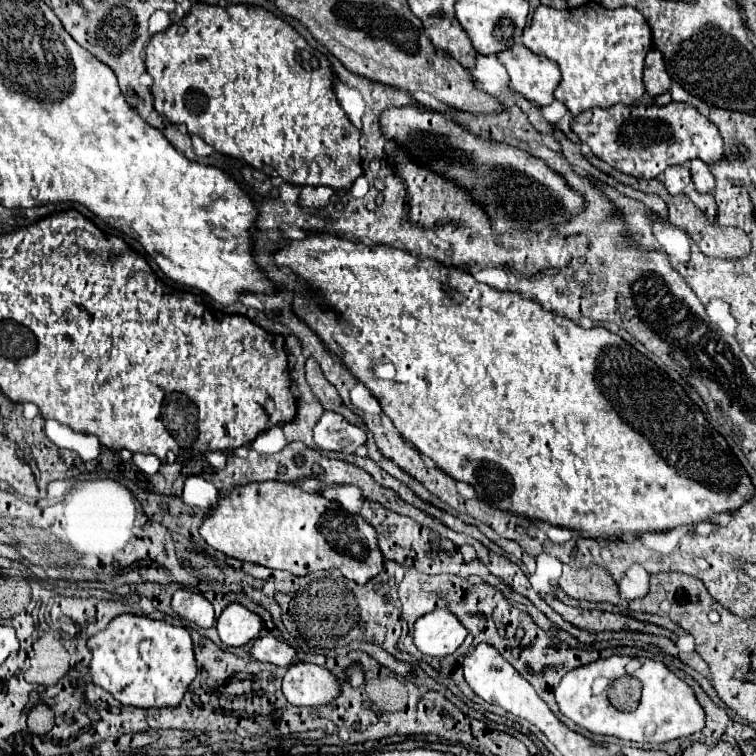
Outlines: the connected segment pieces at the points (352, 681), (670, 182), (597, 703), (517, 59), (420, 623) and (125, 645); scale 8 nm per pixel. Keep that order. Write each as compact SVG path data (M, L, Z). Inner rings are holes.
M352 662L346 670L344 670L344 680L352 686L352 688L360 688L364 684L364 668L360 662Z
M672 166L666 168L662 182L666 184L666 190L674 196L674 194L684 194L690 190L692 180L690 180L690 170L686 166Z
M610 656L606 660L596 660L596 662L578 666L576 670L570 670L562 678L560 686L556 688L556 702L560 706L560 712L572 722L576 722L578 726L594 734L616 736L632 742L650 742L650 744L684 738L694 732L700 732L706 726L706 714L702 712L702 706L694 696L694 690L682 678L672 674L662 662L644 660L642 668L636 670L632 680L624 678L628 674L626 664L628 664L628 656ZM600 676L604 677L594 682ZM614 682L618 684L620 708L612 706L612 698L608 694ZM592 689L596 694L592 694Z
M516 44L498 54L510 76L510 86L536 106L546 106L554 100L554 88L560 82L558 64L546 56L530 52L524 44Z
M436 608L414 622L414 644L428 656L454 654L466 636L468 630L448 608Z
M120 614L104 630L90 636L86 646L92 654L88 664L92 682L108 690L124 706L174 708L182 702L198 672L188 630L172 626L164 620Z

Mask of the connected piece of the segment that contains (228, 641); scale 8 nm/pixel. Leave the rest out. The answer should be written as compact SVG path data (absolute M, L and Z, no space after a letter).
M230 602L218 616L218 634L226 646L244 646L264 630L264 620L240 602Z

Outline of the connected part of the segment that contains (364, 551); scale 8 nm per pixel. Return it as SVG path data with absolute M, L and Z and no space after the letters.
M252 482L244 486L236 486L228 496L220 496L218 504L202 518L198 528L200 536L214 550L224 552L242 562L254 562L276 570L288 570L296 576L304 576L316 570L338 568L348 580L358 584L366 584L382 570L382 554L376 544L374 528L360 516L348 514L338 502L324 498L322 494L302 492L302 488L288 482Z

